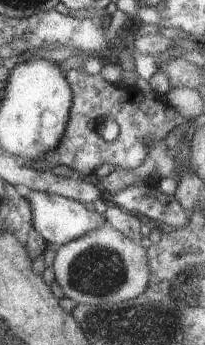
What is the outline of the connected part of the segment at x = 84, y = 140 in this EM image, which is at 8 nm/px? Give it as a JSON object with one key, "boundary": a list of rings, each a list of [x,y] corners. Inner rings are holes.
{"boundary":[[[83,67],[69,69],[65,76],[72,88],[73,102],[64,137],[59,146],[47,153],[44,159],[32,163],[37,171],[63,165],[86,177],[105,163],[112,168],[133,171],[148,162],[148,151],[154,141],[161,141],[174,128],[186,122],[180,112],[155,92],[140,91],[136,85],[123,87],[121,84],[109,83],[101,77],[101,73],[92,75]],[[111,120],[117,122],[120,131],[113,141],[107,141],[102,131]]]}

